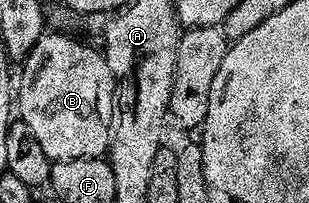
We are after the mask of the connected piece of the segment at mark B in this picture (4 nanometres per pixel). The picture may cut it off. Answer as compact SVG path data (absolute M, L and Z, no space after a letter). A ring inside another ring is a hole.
M45 34L34 50L23 61L24 73L18 76L18 116L30 130L34 130L42 150L53 162L71 160L99 160L109 155L116 123L118 101L116 79L108 65L108 57L99 47L91 48L68 36Z

